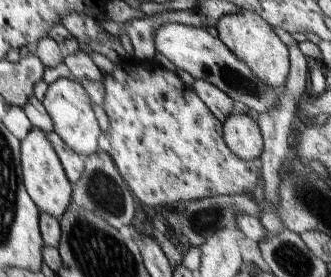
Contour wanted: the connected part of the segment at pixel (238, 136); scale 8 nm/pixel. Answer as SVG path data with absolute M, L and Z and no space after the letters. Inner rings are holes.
M231 113L222 123L229 150L241 160L259 160L264 146L257 122L245 113Z

